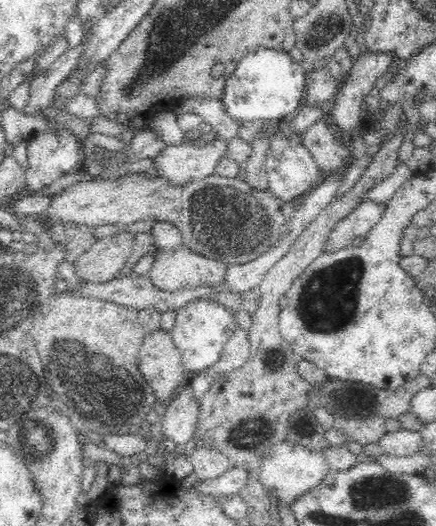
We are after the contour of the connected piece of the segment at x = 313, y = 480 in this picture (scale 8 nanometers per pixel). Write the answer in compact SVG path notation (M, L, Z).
M289 441L273 444L259 460L260 468L256 474L262 486L267 492L270 490L277 500L285 502L289 508L295 499L306 495L313 487L319 486L331 470L322 452L311 451L305 446Z

